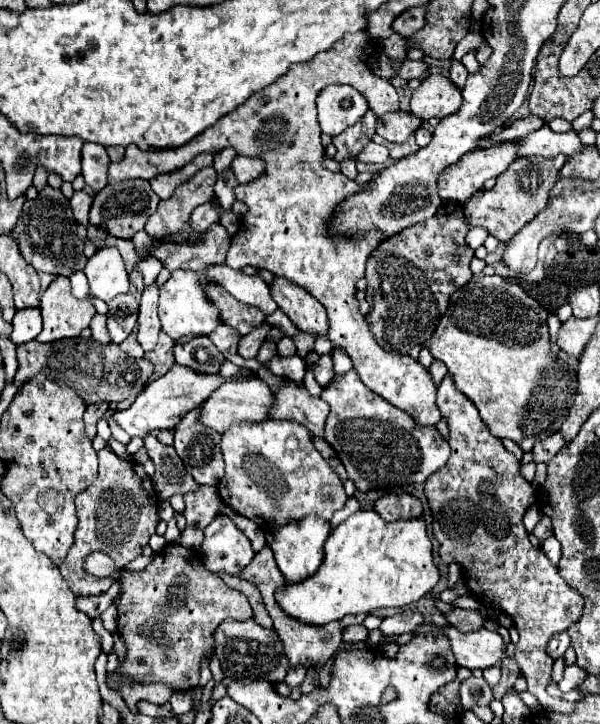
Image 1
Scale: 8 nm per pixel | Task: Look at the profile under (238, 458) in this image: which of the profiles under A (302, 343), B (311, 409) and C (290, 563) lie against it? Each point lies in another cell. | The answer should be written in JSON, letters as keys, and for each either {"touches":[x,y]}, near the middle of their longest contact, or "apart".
{"A":"apart","B":{"touches":[296,422]},"C":{"touches":[299,520]}}

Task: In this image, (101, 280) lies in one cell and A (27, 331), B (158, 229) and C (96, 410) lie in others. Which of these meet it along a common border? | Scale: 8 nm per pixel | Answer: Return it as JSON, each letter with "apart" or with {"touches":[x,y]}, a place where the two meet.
{"A":"apart","B":"apart","C":"apart"}

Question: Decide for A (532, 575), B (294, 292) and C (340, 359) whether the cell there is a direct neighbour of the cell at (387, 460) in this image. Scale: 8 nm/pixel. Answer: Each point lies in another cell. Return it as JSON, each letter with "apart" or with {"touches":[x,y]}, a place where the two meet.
{"A":{"touches":[444,463]},"B":"apart","C":{"touches":[344,372]}}

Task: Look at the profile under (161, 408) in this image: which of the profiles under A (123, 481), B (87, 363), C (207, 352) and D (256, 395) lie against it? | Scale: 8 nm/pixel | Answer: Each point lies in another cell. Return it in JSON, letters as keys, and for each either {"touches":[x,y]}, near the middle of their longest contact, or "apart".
{"A":"apart","B":{"touches":[141,388]},"C":{"touches":[195,370]},"D":{"touches":[214,390]}}

